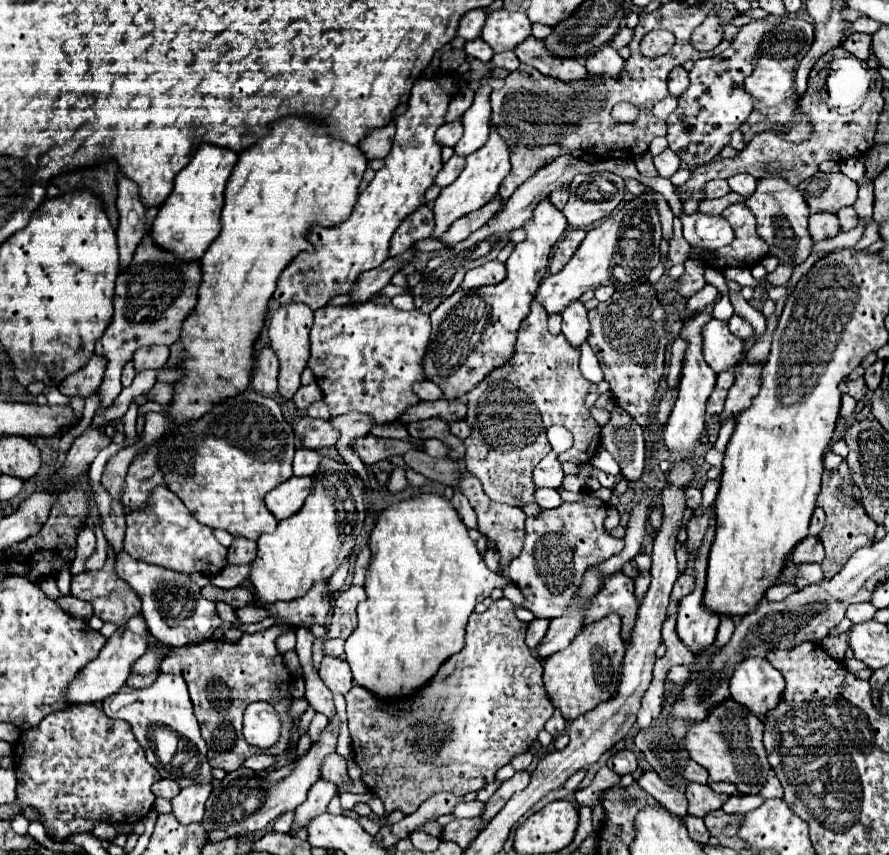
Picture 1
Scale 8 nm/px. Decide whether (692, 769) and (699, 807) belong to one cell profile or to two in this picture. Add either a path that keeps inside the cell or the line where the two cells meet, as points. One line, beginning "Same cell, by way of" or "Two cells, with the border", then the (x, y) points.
Two cells, with the border (685, 783), (707, 783)

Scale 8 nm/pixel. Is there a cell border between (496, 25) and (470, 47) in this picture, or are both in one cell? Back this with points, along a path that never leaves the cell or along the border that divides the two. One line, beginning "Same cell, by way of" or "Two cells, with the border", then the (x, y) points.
Two cells, with the border (480, 37), (494, 50), (494, 53)

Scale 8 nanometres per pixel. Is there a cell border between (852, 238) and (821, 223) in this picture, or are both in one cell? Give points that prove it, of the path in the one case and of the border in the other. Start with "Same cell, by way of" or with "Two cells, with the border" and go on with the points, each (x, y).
Two cells, with the border (814, 243), (819, 243), (820, 241), (826, 241), (829, 238), (837, 237), (837, 234), (840, 234), (841, 231)

